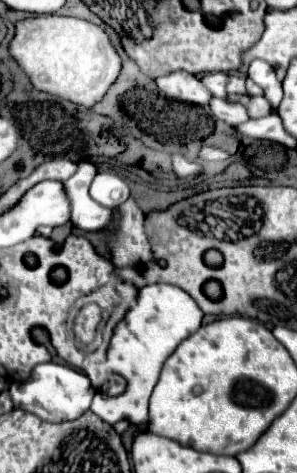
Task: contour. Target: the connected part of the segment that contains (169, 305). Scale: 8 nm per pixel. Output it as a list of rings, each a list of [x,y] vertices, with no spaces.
[[[150,284],[140,288],[132,310],[122,322],[118,322],[108,348],[108,362],[114,372],[128,380],[128,388],[120,396],[110,397],[96,392],[90,410],[98,414],[104,422],[116,424],[118,420],[128,420],[134,426],[148,424],[148,400],[158,382],[162,364],[176,350],[176,346],[194,334],[202,324],[202,310],[198,304],[178,286],[172,284]]]

